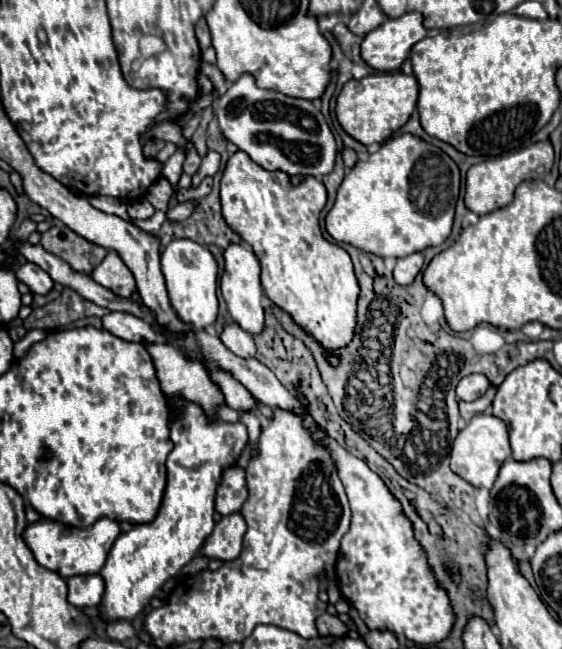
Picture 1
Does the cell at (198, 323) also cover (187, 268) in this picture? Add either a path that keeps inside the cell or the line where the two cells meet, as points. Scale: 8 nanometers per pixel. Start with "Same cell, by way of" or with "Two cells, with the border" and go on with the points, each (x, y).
Same cell, by way of (195, 317), (198, 308)

